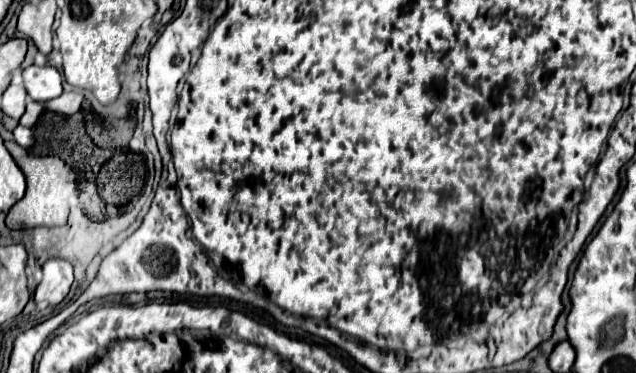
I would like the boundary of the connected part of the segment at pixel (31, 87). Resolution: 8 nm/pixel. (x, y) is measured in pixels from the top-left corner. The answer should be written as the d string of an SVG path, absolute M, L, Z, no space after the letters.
M31 65L23 71L25 89L33 101L51 101L63 93L61 75L55 67Z

